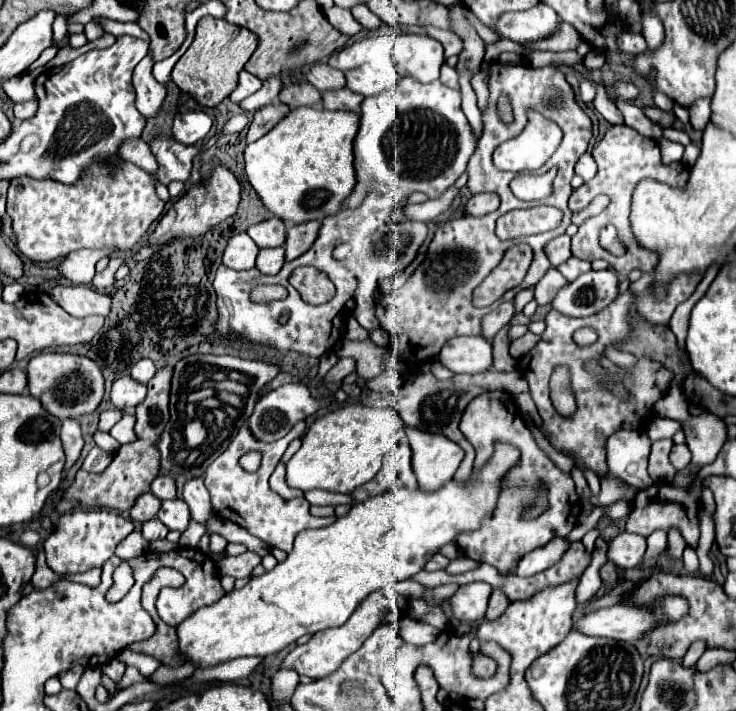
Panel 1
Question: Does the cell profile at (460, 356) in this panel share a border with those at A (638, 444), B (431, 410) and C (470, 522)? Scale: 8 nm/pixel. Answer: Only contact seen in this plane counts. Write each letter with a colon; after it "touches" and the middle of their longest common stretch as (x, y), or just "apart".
A: apart
B: touches (473, 373)
C: apart

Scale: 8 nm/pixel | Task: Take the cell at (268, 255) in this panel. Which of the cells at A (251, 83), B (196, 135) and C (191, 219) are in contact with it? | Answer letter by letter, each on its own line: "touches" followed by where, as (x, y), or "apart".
A: apart
B: apart
C: apart

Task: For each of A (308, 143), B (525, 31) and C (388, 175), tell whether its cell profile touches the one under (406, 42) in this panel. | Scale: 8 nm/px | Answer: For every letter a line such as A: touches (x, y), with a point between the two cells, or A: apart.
A: apart
B: apart
C: touches (418, 80)

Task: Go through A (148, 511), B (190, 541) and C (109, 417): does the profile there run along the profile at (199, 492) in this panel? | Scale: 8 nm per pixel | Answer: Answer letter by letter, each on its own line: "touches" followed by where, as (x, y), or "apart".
A: apart
B: touches (196, 521)
C: apart

